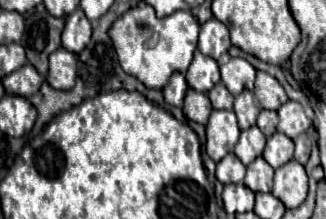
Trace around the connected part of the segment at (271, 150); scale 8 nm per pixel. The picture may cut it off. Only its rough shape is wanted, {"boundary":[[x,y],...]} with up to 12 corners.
{"boundary":[[274,133],[262,155],[274,169],[294,157],[294,141]]}

